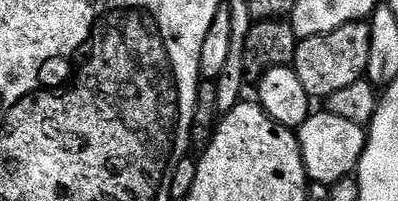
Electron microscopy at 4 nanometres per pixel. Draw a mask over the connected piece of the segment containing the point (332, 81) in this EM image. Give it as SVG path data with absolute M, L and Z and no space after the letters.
M357 22L338 26L338 30L330 30L326 34L303 37L296 46L294 70L309 97L326 98L350 86L350 82L365 79L369 62L370 27L367 23Z

